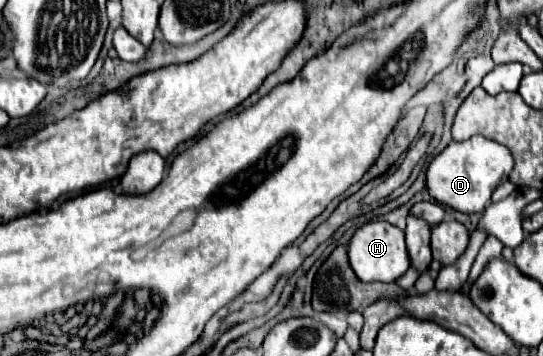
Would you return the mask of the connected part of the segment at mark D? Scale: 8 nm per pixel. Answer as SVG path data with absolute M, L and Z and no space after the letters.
M472 136L464 142L450 142L428 166L426 182L430 196L446 204L458 212L482 212L490 204L492 192L508 180L510 172L514 168L512 152L490 138L484 136Z

